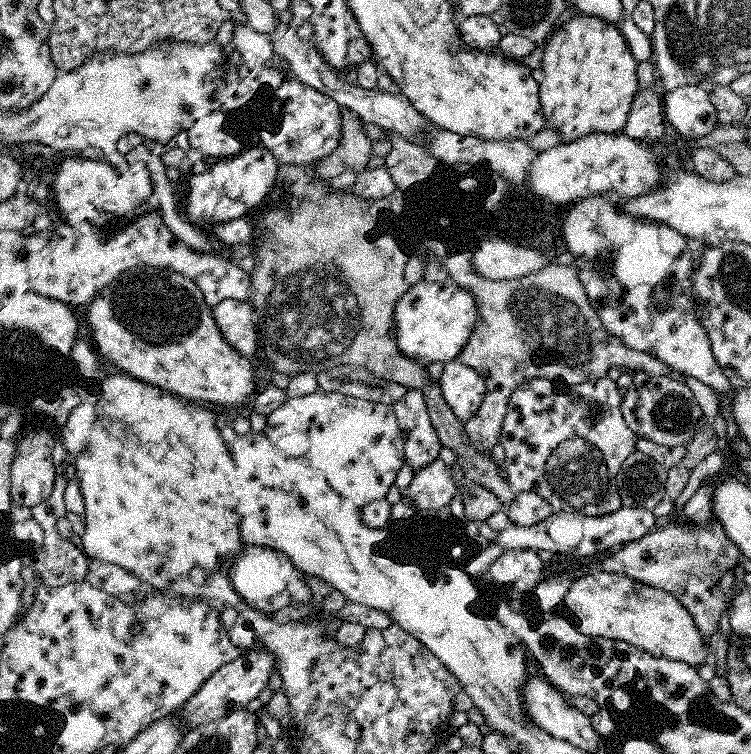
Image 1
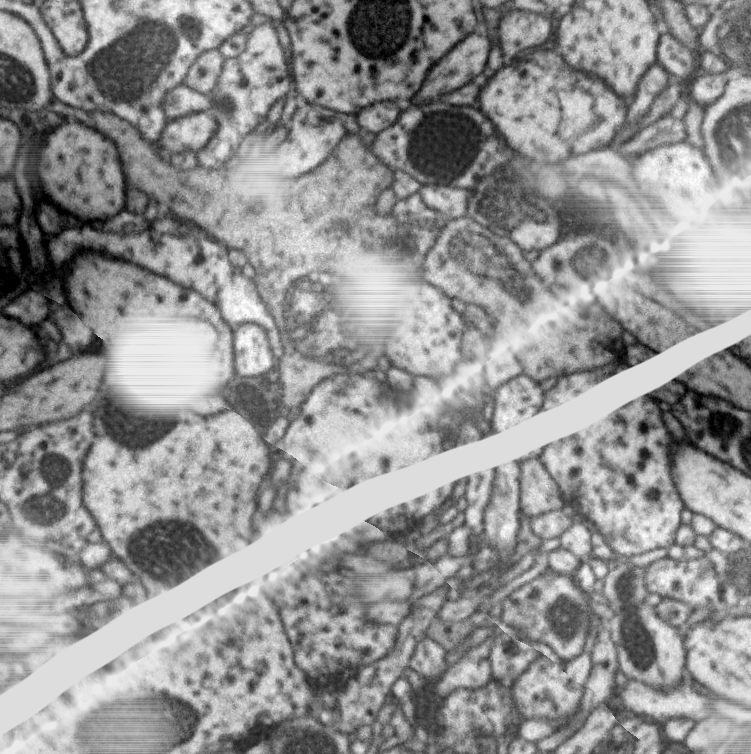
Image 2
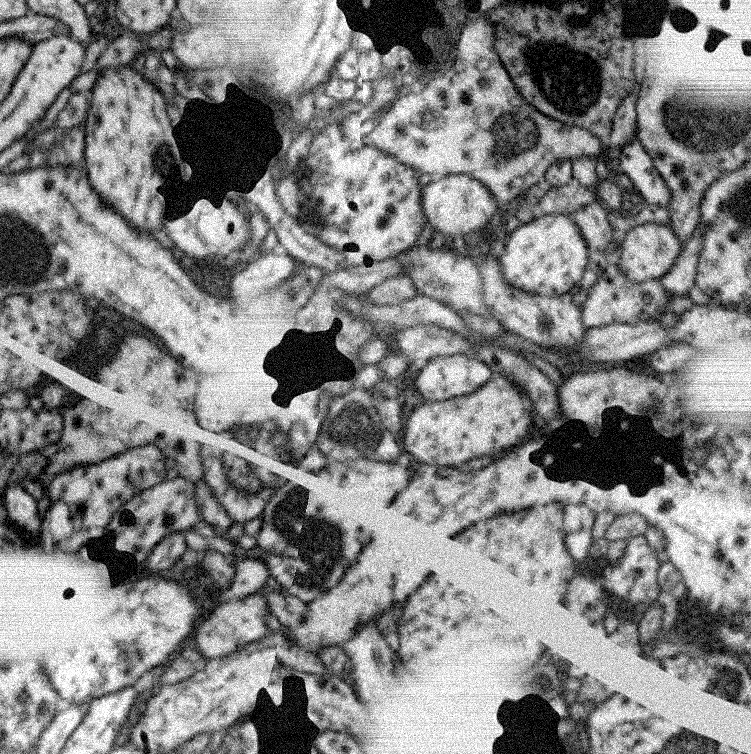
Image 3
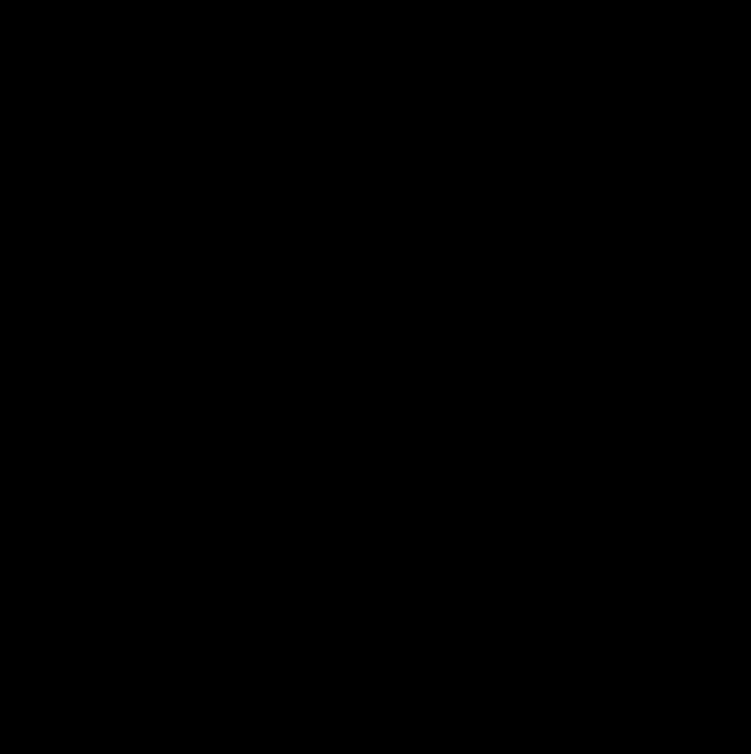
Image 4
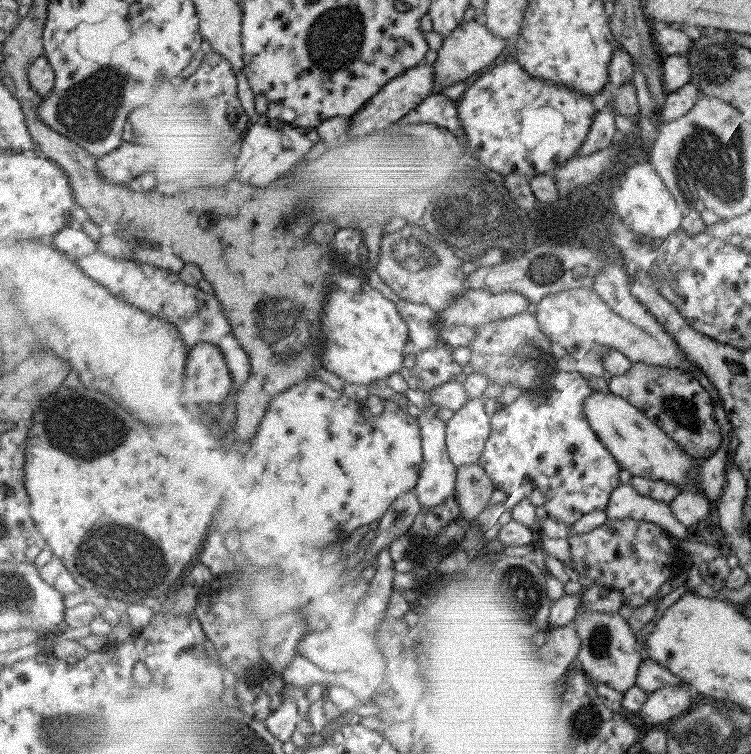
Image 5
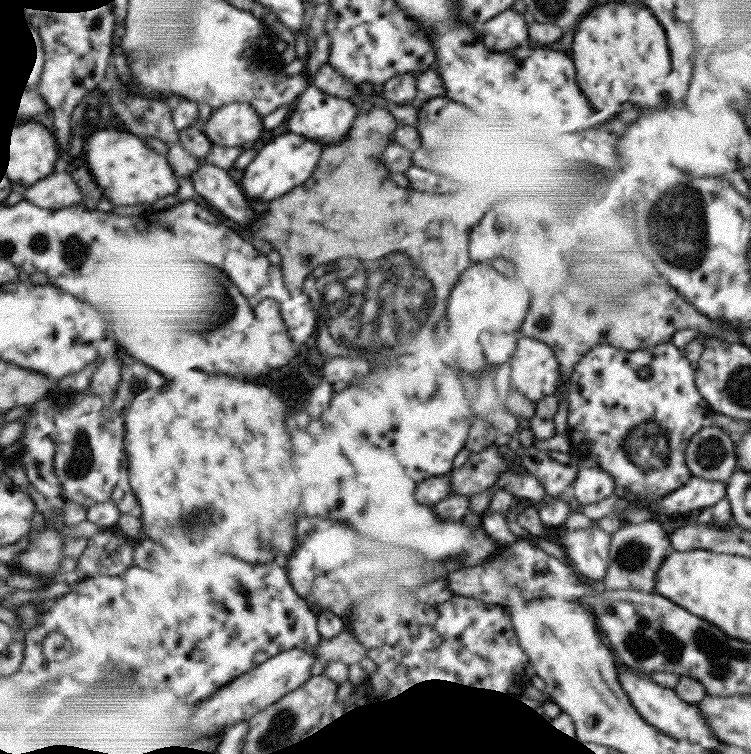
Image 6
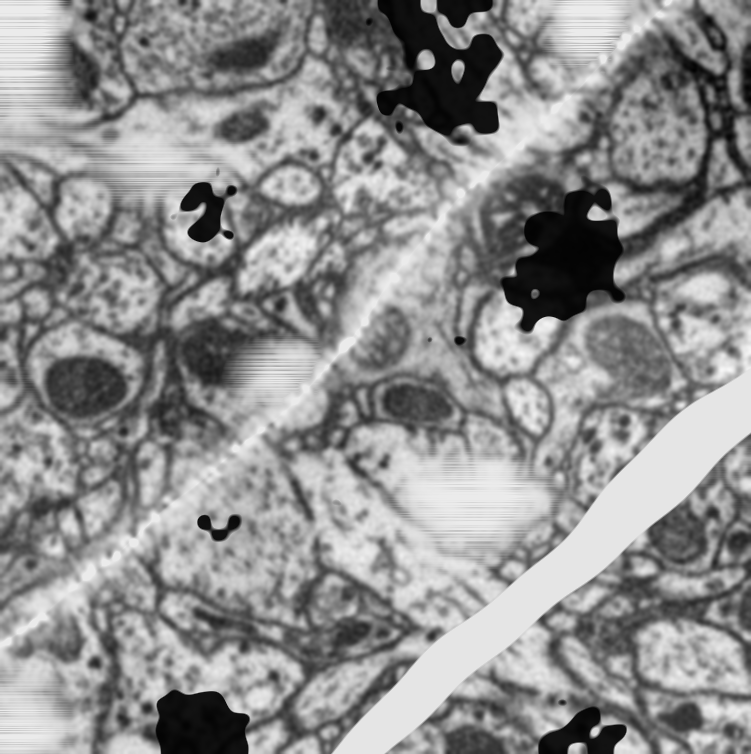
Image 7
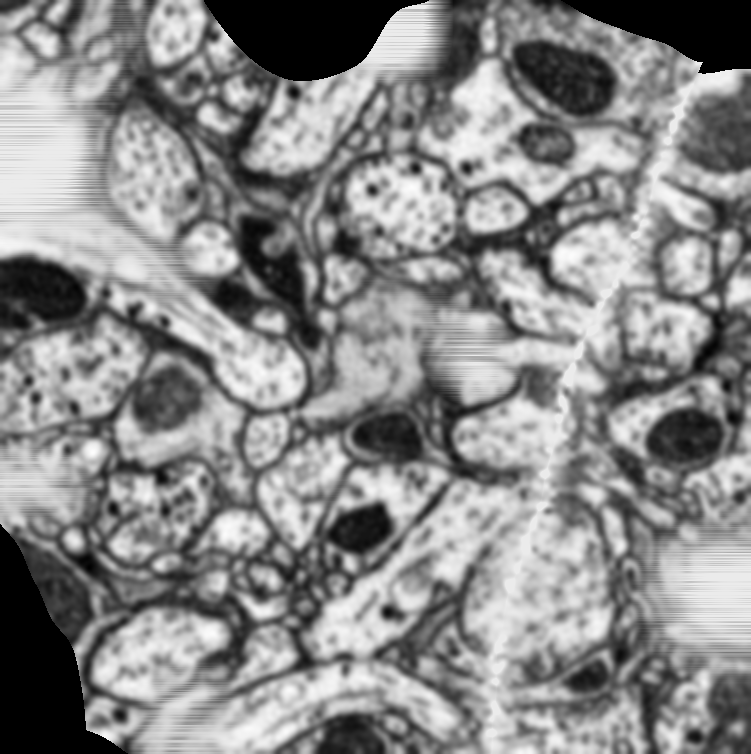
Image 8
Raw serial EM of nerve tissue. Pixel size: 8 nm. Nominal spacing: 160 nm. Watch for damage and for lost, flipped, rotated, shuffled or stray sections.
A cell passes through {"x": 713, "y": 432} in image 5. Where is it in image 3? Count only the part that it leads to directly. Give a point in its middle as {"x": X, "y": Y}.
{"x": 23, "y": 432}

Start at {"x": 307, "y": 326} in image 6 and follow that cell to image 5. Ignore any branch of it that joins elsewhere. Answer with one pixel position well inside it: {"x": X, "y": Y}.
{"x": 209, "y": 377}

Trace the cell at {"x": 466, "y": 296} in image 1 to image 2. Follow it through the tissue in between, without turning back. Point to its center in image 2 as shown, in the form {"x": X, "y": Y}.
{"x": 425, "y": 338}

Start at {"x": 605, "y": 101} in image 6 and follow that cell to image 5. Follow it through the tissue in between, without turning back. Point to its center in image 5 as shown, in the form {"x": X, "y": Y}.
{"x": 566, "y": 39}

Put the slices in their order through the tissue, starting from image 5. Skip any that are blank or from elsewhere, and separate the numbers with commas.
5, 2, 6, 1, 7, 8, 3

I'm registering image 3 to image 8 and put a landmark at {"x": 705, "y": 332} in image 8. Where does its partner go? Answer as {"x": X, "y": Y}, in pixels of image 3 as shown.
{"x": 680, "y": 312}

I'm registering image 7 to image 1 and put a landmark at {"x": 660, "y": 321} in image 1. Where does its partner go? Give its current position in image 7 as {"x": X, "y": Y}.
{"x": 727, "y": 345}

